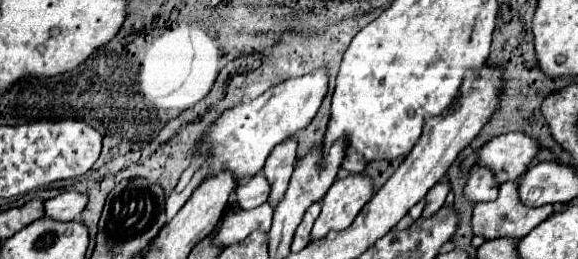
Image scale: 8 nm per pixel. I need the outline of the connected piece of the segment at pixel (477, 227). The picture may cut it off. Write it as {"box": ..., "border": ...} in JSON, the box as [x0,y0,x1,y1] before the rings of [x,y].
{"box":[471,181,553,239],"border":[[[507,181],[499,187],[499,197],[489,203],[477,203],[473,209],[471,217],[471,229],[473,235],[481,235],[483,239],[499,239],[499,237],[513,237],[513,239],[523,239],[531,229],[535,229],[541,221],[545,221],[553,213],[553,205],[543,205],[543,207],[525,207],[519,201],[517,195],[517,181]]]}

